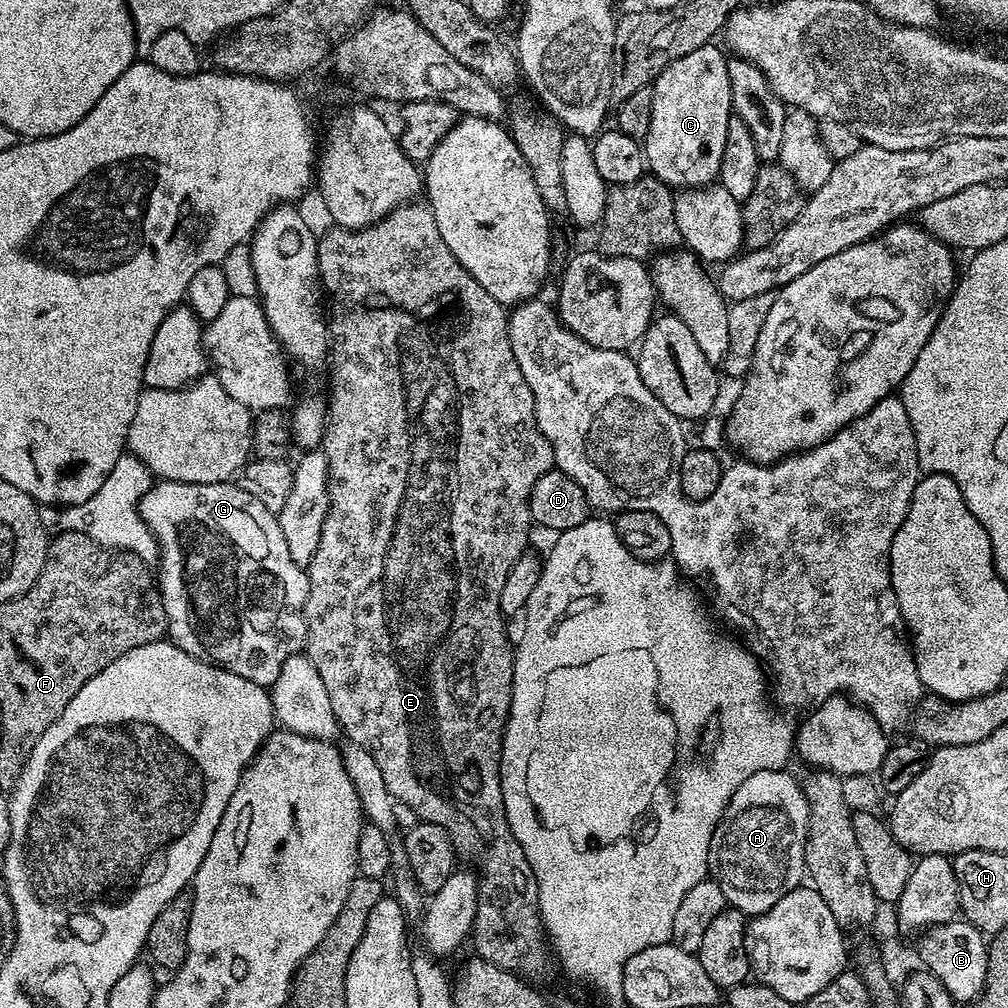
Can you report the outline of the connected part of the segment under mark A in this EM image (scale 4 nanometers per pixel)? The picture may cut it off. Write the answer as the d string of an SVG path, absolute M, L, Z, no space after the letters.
M758 770L758 774L750 774L750 778L746 778L738 790L734 790L734 798L730 798L724 817L714 830L714 838L710 838L708 875L718 882L718 886L722 886L725 901L748 918L770 910L778 898L801 887L806 876L804 859L808 837L808 803L801 781L795 780L790 773L788 770Z

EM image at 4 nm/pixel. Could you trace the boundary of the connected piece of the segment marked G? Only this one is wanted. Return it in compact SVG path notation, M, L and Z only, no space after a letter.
M160 480L153 483L152 488L140 499L140 517L146 522L146 526L154 534L156 544L160 548L158 557L158 587L162 606L166 610L168 619L167 635L171 643L177 644L182 651L199 660L206 660L218 668L224 668L228 672L238 674L242 678L250 678L250 682L258 682L265 686L271 686L278 678L278 672L291 656L303 653L308 638L308 627L304 617L304 607L308 597L308 574L305 569L290 558L290 549L286 547L286 538L282 538L282 526L277 513L266 510L258 498L246 494L246 490L240 488L239 483L227 484L183 484L177 480Z

